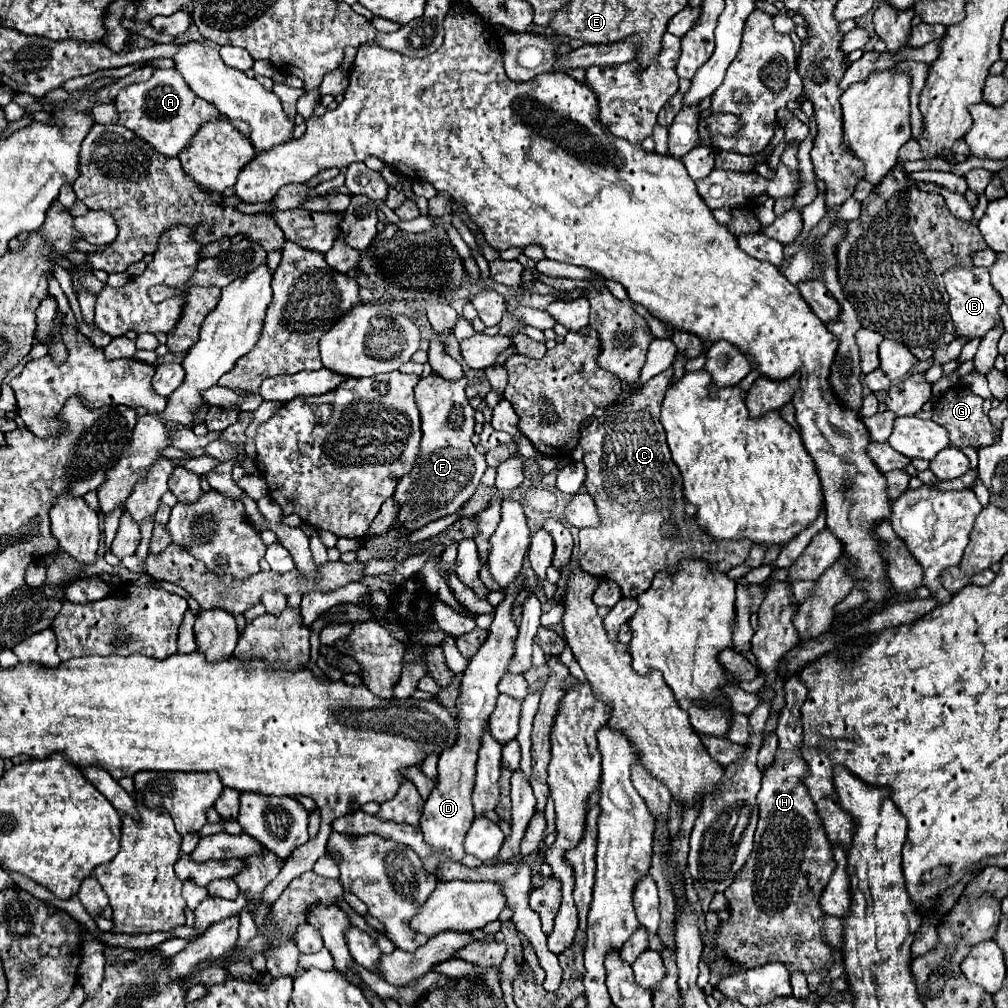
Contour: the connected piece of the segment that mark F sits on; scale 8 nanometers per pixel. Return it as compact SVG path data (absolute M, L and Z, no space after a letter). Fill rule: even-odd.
M427 375L415 385L415 401L421 411L421 453L415 467L397 483L395 499L399 499L399 529L421 529L457 509L475 493L483 471L485 455L471 443L475 427L475 409L469 405L465 389L469 379L447 381L441 375Z

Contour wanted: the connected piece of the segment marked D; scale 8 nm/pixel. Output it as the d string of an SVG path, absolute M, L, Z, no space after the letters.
M517 575L513 583L507 585L503 591L505 597L503 601L495 607L495 619L489 627L489 635L485 643L479 647L479 651L471 657L463 681L461 681L461 695L457 699L457 709L459 709L459 739L457 743L443 751L439 755L439 775L437 775L437 785L431 791L431 795L425 801L425 811L421 817L421 829L425 833L427 845L433 849L433 855L423 861L423 867L427 875L437 873L437 863L443 863L447 859L451 861L461 861L465 857L463 851L463 839L465 831L471 827L475 819L473 803L471 803L471 793L475 785L475 763L477 763L477 751L481 743L481 735L485 731L485 721L489 719L491 711L495 709L495 701L499 697L497 683L501 677L507 673L507 663L511 661L513 649L515 649L515 637L517 637L517 625L511 619L511 611L515 607L515 599L519 591L525 587L525 577Z

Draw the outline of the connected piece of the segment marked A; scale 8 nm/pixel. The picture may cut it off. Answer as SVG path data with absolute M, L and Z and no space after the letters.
M167 69L165 73L155 71L155 75L145 83L131 83L123 87L115 99L115 109L119 115L119 125L133 131L165 157L177 157L185 147L191 145L191 139L203 123L223 117L211 103L199 99L187 87L187 83L183 83L183 77L175 69Z

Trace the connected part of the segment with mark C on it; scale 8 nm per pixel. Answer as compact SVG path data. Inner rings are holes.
M673 367L651 377L637 393L631 393L627 401L615 403L605 409L603 417L597 417L589 423L589 427L581 429L579 445L585 451L583 463L587 467L585 487L587 493L595 499L601 525L595 529L579 531L579 563L583 571L599 577L613 579L619 583L623 597L637 597L649 589L655 573L677 565L681 559L705 559L717 571L727 573L735 565L745 563L749 557L751 541L749 539L725 539L715 541L703 527L695 523L693 517L685 513L685 495L683 495L683 479L669 455L669 447L665 441L665 429L659 423L659 411L665 397L665 391L673 379Z

